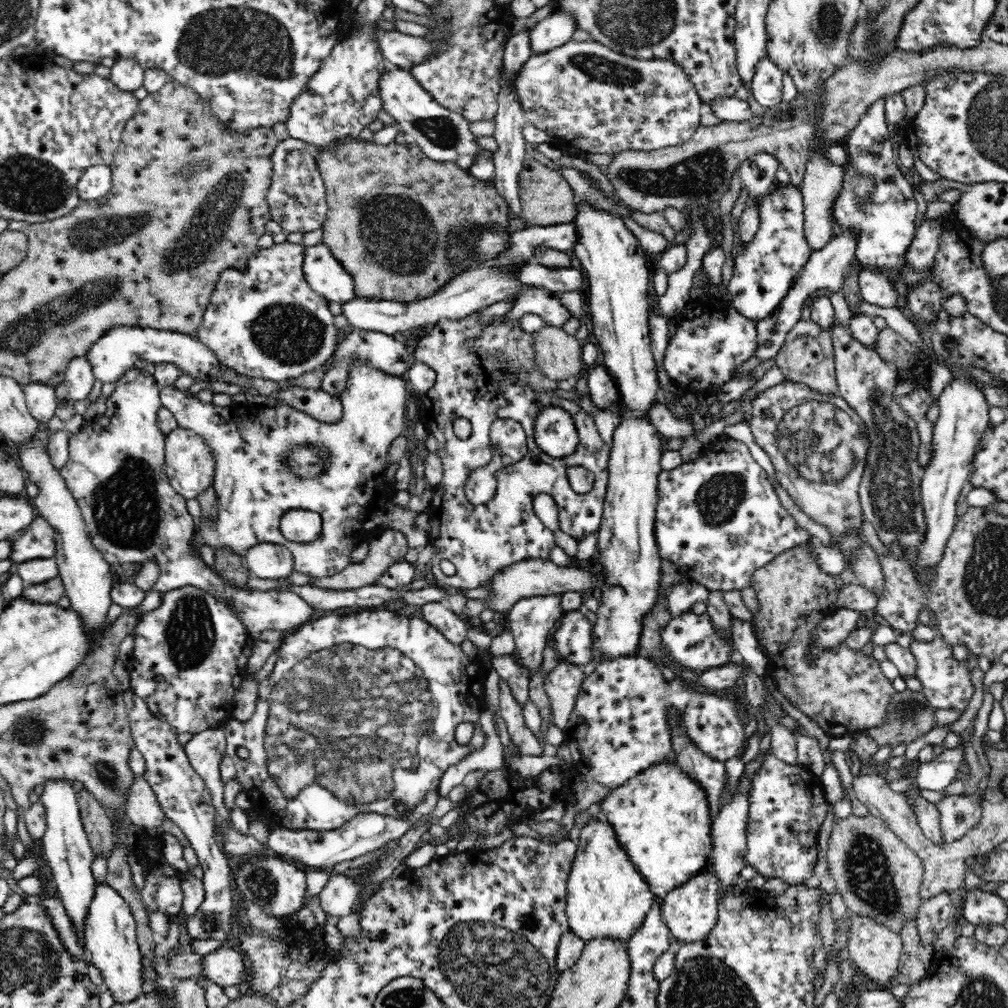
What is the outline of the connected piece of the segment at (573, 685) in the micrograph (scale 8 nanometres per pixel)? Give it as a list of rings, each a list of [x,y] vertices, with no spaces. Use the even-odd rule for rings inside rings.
[[[560,661],[544,680],[544,690],[553,712],[553,723],[562,731],[567,727],[584,679],[584,670],[580,670],[580,665]]]

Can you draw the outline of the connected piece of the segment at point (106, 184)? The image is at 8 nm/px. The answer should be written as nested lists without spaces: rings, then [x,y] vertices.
[[[89,166],[77,182],[77,194],[82,201],[100,199],[111,189],[111,184],[111,168],[109,166]]]

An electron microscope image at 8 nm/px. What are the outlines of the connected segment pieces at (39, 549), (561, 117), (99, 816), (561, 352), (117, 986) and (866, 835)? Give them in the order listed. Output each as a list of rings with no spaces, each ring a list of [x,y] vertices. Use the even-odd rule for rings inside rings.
[[[38,515],[23,534],[14,538],[9,559],[23,563],[34,559],[55,556],[56,542],[54,529],[48,521]]]
[[[591,38],[587,41],[572,39],[550,52],[532,56],[511,76],[511,88],[528,124],[544,130],[553,139],[567,140],[584,154],[614,155],[628,150],[651,151],[678,146],[692,138],[700,126],[703,111],[694,85],[679,64],[624,56]]]
[[[83,788],[77,792],[77,798],[81,821],[94,851],[94,858],[102,854],[107,859],[115,847],[111,818],[89,790]]]
[[[546,326],[533,333],[534,364],[550,380],[568,380],[582,372],[582,345],[563,328]]]
[[[96,883],[83,927],[83,942],[90,952],[91,964],[101,970],[103,983],[112,992],[115,1002],[127,1003],[143,996],[143,966],[135,916],[123,896],[112,885]]]
[[[850,814],[833,824],[825,857],[828,873],[836,881],[837,892],[850,914],[874,917],[898,934],[904,921],[915,920],[925,869],[920,857],[882,818],[872,815],[858,818]]]

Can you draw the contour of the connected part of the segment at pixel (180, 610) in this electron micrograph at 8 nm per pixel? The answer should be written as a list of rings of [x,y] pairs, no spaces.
[[[194,586],[164,592],[160,606],[142,613],[132,633],[134,650],[124,662],[129,673],[130,689],[146,701],[156,718],[166,721],[180,734],[191,732],[193,735],[209,728],[222,728],[233,718],[235,694],[248,676],[253,640],[244,624],[222,601]]]

